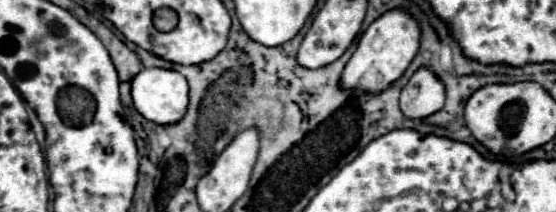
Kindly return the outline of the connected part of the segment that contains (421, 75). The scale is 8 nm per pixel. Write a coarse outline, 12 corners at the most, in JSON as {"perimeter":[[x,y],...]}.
{"perimeter":[[421,66],[401,90],[407,118],[445,106],[441,78]]}

